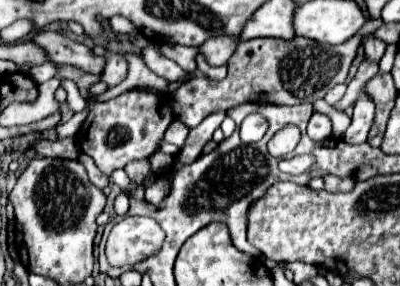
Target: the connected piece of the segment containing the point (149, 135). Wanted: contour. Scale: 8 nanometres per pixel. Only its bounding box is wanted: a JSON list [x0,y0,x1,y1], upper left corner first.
[82,90,174,176]

